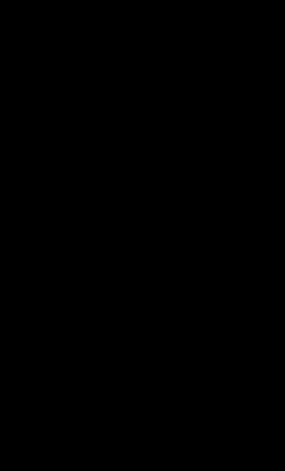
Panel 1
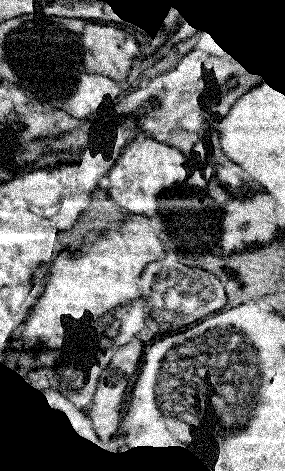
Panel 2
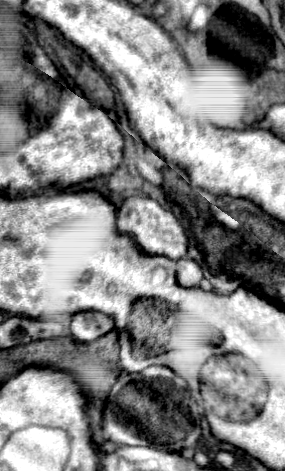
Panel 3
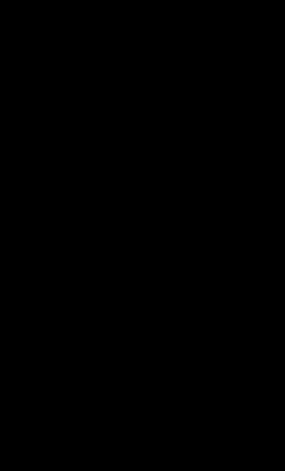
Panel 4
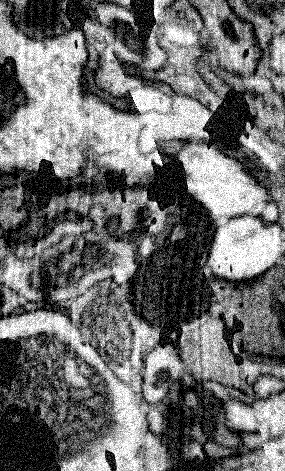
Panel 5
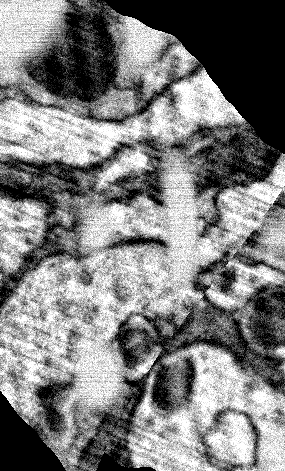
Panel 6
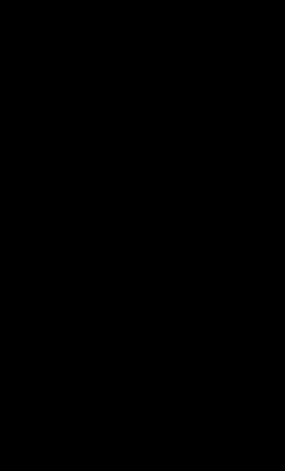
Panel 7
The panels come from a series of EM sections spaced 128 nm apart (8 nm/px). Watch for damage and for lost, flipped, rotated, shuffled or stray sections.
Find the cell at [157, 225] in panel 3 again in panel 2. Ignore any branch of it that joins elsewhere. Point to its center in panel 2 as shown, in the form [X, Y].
[143, 170]

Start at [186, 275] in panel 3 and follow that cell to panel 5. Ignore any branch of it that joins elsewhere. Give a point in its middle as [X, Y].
[247, 250]

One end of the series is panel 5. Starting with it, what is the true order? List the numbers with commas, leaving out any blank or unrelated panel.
5, 2, 6, 3

